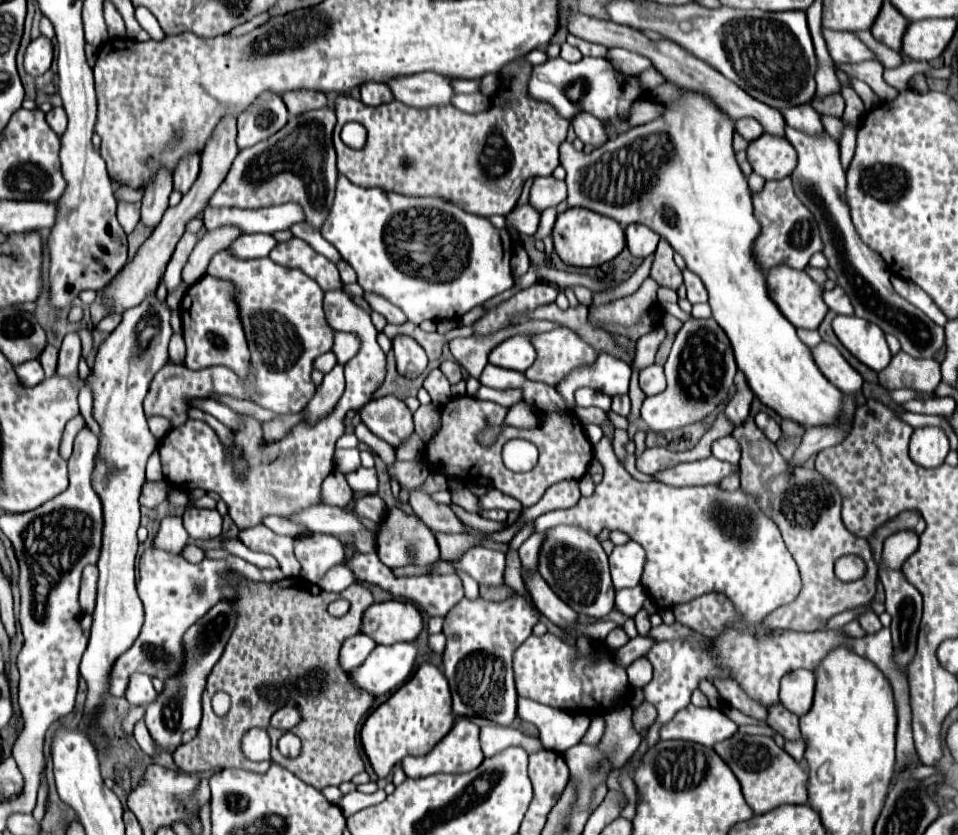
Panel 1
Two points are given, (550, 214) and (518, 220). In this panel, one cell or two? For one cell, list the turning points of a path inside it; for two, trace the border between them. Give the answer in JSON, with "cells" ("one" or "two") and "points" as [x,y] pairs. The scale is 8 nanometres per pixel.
{"cells":"two","points":[[533,236],[537,232],[539,221],[541,218],[541,212]]}

